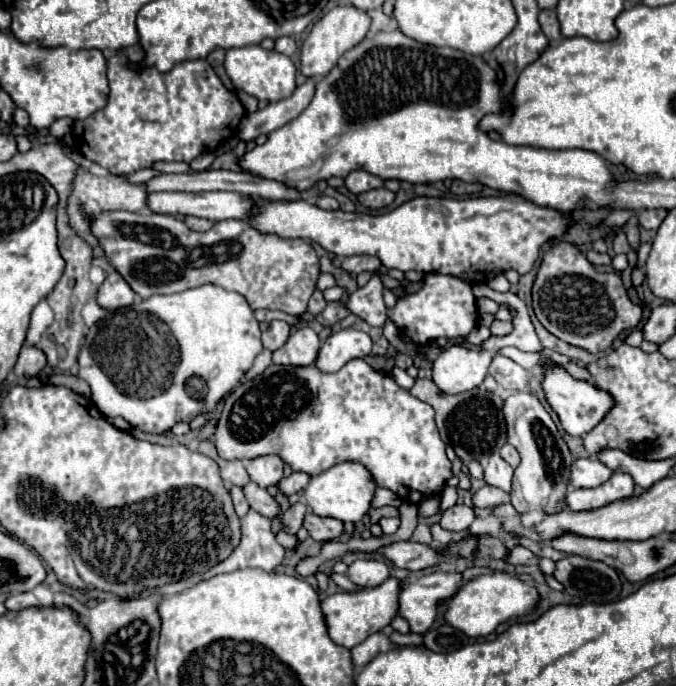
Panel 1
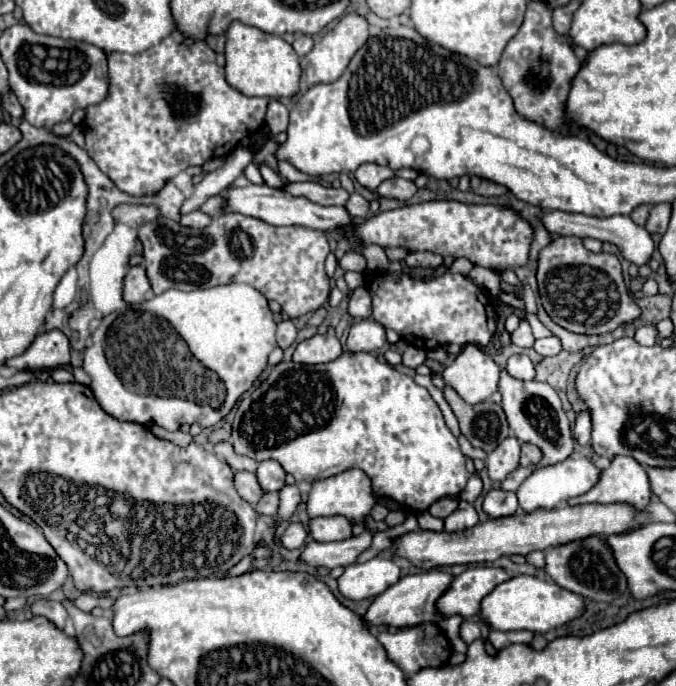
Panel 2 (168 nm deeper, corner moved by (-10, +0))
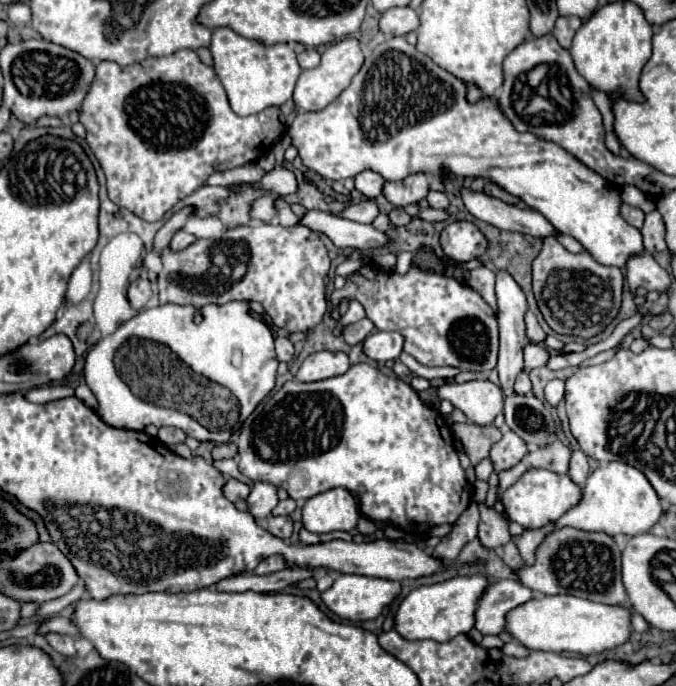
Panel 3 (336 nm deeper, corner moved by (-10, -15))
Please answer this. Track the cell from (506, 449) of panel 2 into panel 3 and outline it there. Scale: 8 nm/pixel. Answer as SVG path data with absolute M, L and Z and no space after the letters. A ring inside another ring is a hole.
M505 431L503 439L497 445L493 445L489 459L493 463L495 473L501 473L515 467L527 455L527 451L529 447L523 439L519 439L513 431Z

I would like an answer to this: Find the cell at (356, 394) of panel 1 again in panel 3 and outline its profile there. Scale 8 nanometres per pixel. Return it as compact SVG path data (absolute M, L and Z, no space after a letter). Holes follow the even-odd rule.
M359 363L359 365L351 365L347 373L331 377L331 379L323 379L323 381L315 381L315 383L297 383L297 381L287 381L283 383L283 387L279 391L275 391L271 397L267 397L265 403L261 403L251 415L249 419L243 423L241 433L239 433L239 471L249 477L251 481L269 481L275 487L281 487L289 493L291 499L299 501L299 499L311 499L323 491L329 491L333 487L345 487L349 489L357 499L359 499L359 507L361 513L367 515L373 521L389 521L395 527L407 531L407 533L427 533L431 527L441 525L441 523L455 523L459 519L459 515L467 509L467 505L471 503L471 485L467 483L465 471L459 463L459 455L453 447L453 435L445 423L445 419L441 417L441 413L433 413L415 393L415 389L411 385L407 385L401 379L395 377L387 377L385 373L381 373L379 369L367 365L367 363Z

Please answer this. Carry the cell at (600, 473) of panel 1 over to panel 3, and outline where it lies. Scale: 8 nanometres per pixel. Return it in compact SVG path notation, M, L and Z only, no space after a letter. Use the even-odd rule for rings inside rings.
M535 469L535 471L527 471L501 497L503 497L505 513L511 521L519 523L525 529L539 529L551 521L557 521L563 513L575 507L575 503L579 503L579 495L583 495L583 489L581 485L573 483L569 475L559 475L547 469Z

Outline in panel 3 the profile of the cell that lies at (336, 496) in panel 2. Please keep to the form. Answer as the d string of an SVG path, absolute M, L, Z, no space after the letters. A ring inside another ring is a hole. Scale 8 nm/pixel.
M343 487L319 493L303 505L303 525L313 533L353 531L359 517L361 513L355 497Z

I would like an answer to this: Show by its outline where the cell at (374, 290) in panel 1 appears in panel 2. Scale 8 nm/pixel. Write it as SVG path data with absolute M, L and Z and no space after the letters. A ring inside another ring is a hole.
M357 288L349 300L349 316L353 318L369 318L371 316L371 294L367 288Z

